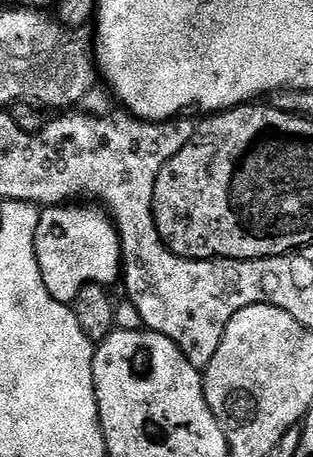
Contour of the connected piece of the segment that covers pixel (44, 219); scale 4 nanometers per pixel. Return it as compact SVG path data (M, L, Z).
M71 203L45 208L40 214L35 233L35 255L38 257L43 284L59 303L70 305L79 289L86 284L110 287L122 275L120 235L111 218L94 205Z

